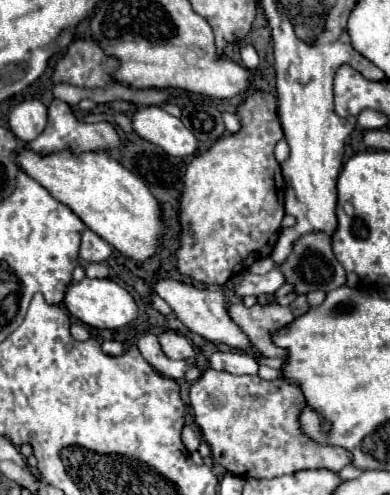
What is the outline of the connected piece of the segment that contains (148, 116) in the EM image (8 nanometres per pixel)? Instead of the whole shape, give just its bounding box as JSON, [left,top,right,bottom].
[132,105,198,157]

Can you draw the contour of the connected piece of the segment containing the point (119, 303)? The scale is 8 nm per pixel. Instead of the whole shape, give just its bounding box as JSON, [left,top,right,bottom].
[64,277,138,329]

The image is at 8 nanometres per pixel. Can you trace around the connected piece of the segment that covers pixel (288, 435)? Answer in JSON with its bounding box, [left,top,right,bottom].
[190,369,350,479]

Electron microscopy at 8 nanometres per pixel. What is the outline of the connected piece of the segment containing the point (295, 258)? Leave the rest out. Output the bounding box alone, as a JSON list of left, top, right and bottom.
[280,233,346,295]

